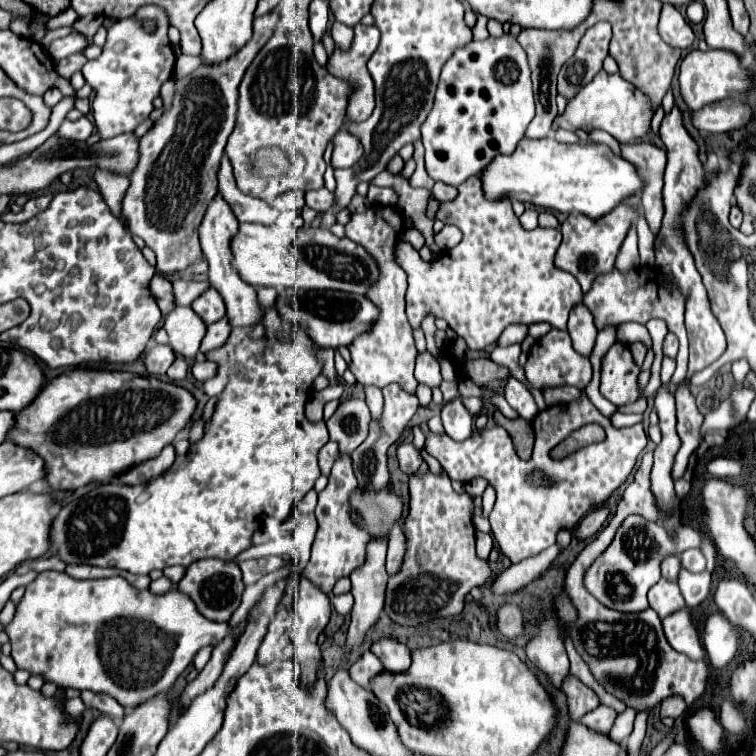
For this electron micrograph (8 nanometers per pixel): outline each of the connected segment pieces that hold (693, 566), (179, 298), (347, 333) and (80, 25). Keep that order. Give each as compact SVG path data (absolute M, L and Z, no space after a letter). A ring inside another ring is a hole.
M685 550L681 554L681 564L683 568L691 572L703 572L705 570L705 556L701 550Z
M175 280L173 282L173 296L175 304L189 306L203 290L209 288L209 282L195 282L195 280Z
M287 288L279 294L277 304L275 304L279 316L287 318L295 326L299 326L303 332L309 334L311 340L315 340L323 348L341 348L341 346L351 346L355 336L361 336L375 324L379 318L379 308L371 304L367 296L359 294L349 294L349 292L339 292L339 290L299 290L299 288Z
M89 15L85 16L85 18L77 18L77 22L71 26L75 32L79 32L79 34L83 34L85 38L87 38L87 46L91 46L93 44L93 36L95 36L95 32L99 29L99 27L103 24L105 17L104 16L95 16Z

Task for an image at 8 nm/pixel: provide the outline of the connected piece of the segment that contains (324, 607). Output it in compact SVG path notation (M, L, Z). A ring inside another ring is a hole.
M301 578L299 592L301 598L295 602L295 610L299 612L301 622L293 628L291 642L299 664L303 666L303 670L309 670L311 680L315 680L315 670L321 656L321 650L317 646L317 636L329 622L331 606L329 606L329 596L323 594L317 586L313 586L305 578Z

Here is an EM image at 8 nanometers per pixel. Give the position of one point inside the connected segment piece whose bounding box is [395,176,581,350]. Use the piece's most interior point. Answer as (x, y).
(499, 274)

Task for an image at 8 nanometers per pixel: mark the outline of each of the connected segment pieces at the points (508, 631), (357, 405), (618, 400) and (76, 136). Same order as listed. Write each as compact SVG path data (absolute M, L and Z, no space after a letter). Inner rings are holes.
M507 604L497 612L497 630L507 636L515 638L523 632L523 610L515 604Z
M345 400L327 420L327 430L331 440L339 444L339 452L351 454L367 438L369 422L371 414L365 400Z
M615 342L603 358L601 394L615 406L629 404L639 398L637 376L639 366L633 362L631 350L625 344Z
M81 116L81 118L75 120L75 122L65 120L65 122L61 124L61 128L57 130L57 134L63 136L63 138L71 138L71 140L87 140L87 138L93 134L93 130L95 130L93 122L91 122L87 116Z

